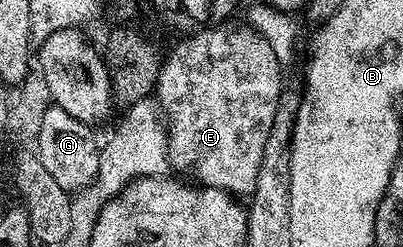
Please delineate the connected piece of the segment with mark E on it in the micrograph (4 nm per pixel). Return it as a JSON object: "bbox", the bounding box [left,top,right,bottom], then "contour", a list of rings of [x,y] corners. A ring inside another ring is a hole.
{"bbox":[156,23,283,195],"contour":[[[242,23],[235,29],[222,29],[226,27],[202,27],[191,37],[186,37],[170,54],[165,54],[164,60],[158,66],[158,83],[156,86],[156,100],[160,106],[160,112],[166,122],[166,157],[179,169],[180,172],[198,173],[197,180],[203,186],[211,189],[225,189],[231,195],[238,193],[253,194],[256,181],[260,175],[260,163],[264,159],[264,143],[268,143],[270,128],[274,125],[276,111],[280,102],[283,100],[282,94],[282,69],[280,58],[276,51],[271,47],[270,40],[251,29],[249,24]]]}

